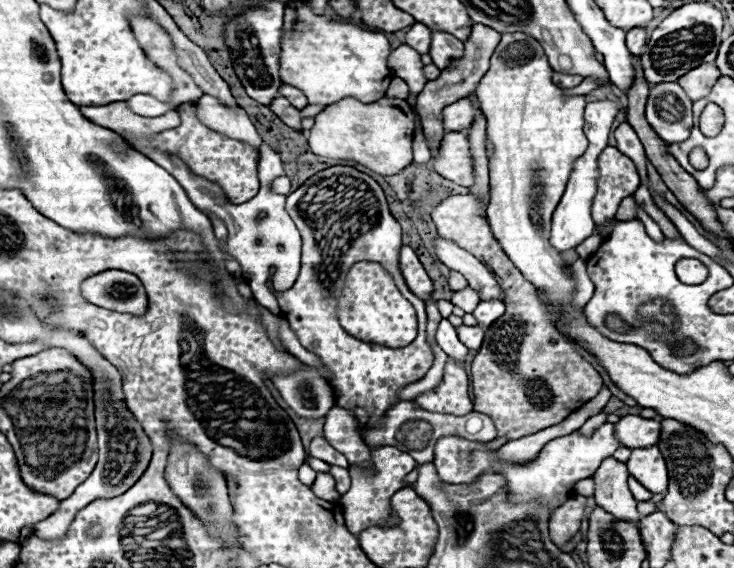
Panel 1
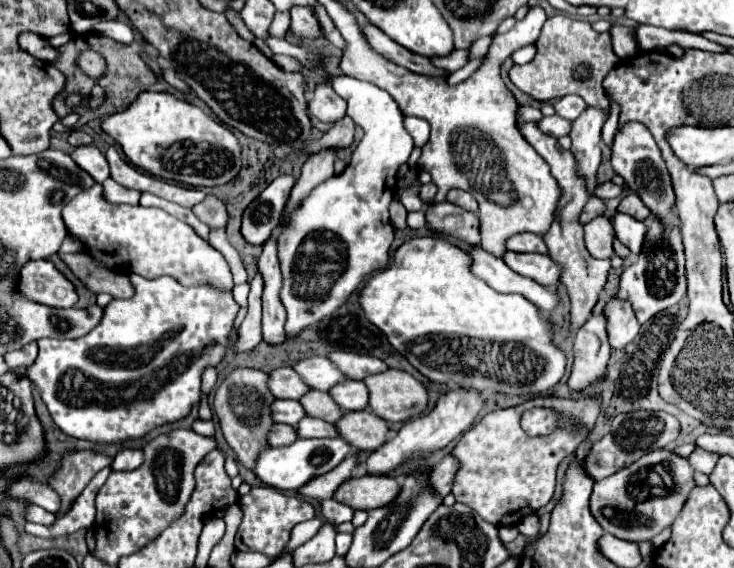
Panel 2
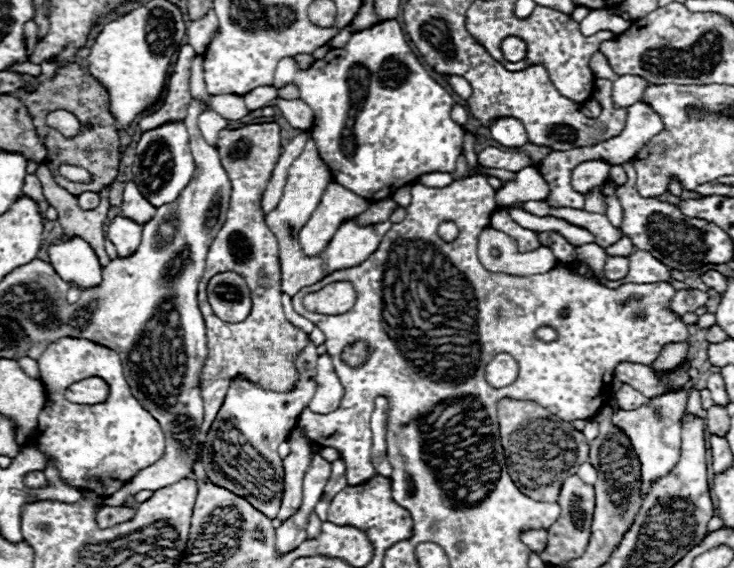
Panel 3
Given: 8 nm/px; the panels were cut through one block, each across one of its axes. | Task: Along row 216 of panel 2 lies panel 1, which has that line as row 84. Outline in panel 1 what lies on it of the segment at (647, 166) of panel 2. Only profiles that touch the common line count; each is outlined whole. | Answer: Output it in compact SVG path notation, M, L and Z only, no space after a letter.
M678 84L650 88L646 118L664 142L684 142L692 130L692 100Z

